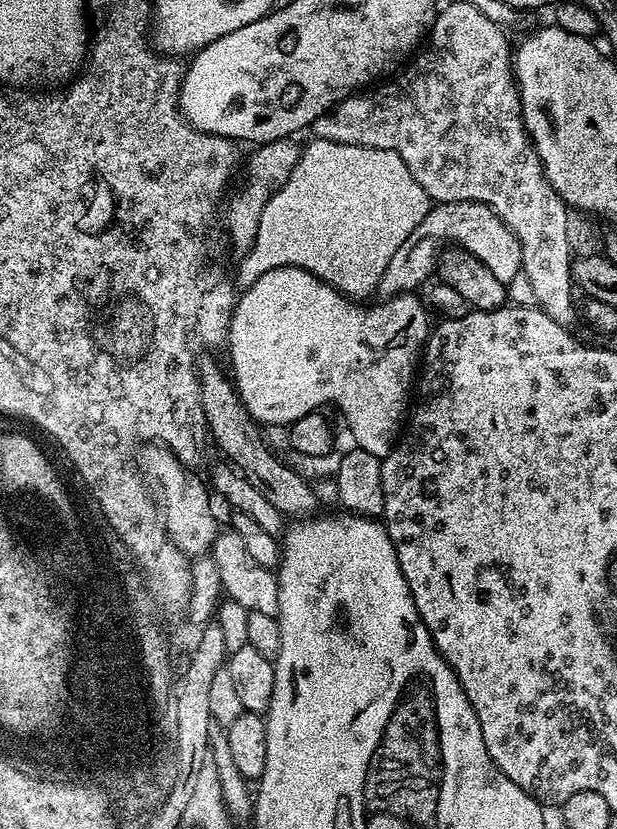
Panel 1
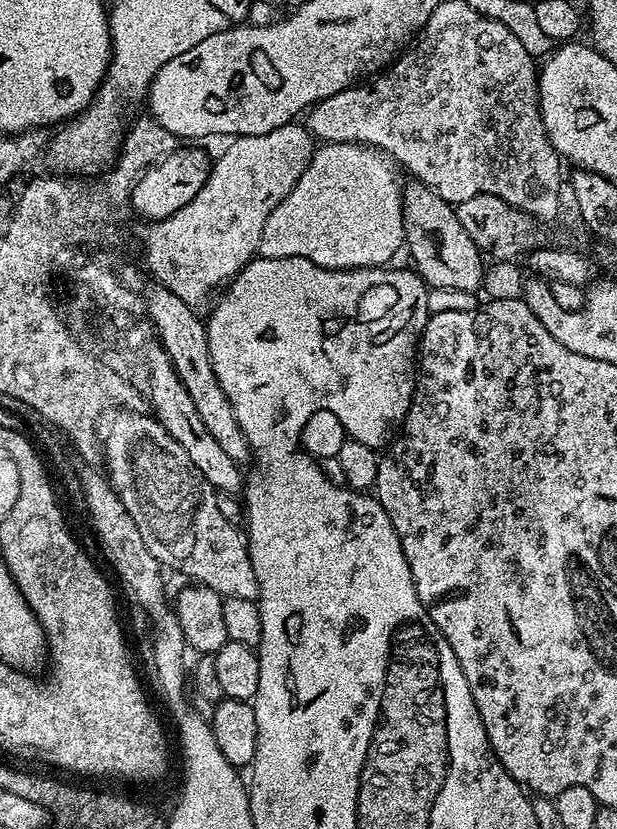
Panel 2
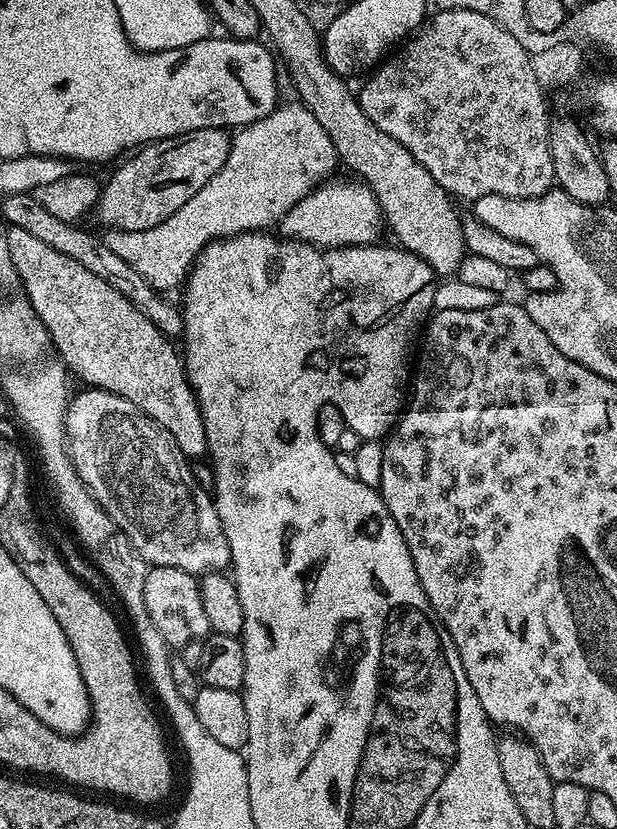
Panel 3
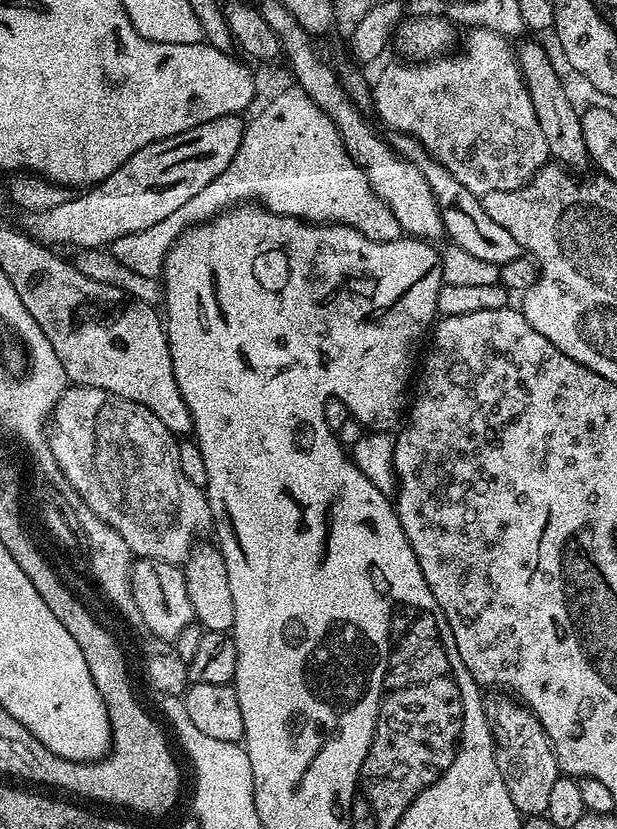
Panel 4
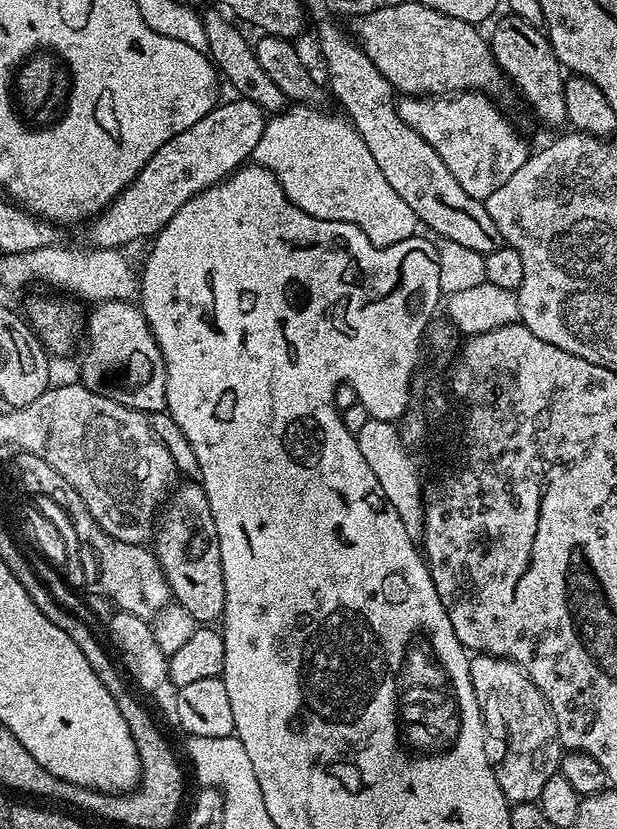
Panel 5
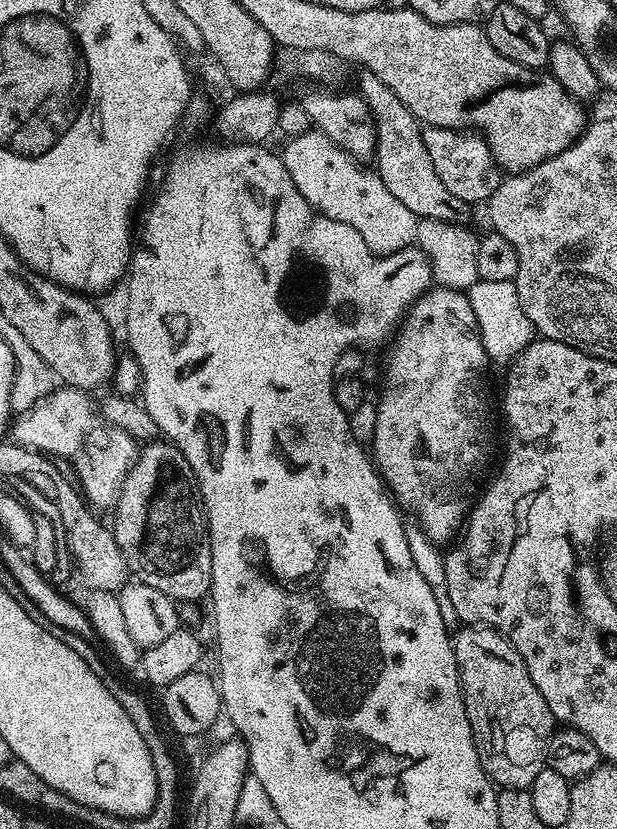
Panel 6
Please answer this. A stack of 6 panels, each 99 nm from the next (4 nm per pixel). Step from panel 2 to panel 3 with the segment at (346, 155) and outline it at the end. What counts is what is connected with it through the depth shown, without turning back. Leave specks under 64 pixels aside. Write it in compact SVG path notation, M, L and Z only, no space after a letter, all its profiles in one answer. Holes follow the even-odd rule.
M356 178L329 179L315 188L306 198L299 200L278 221L278 232L289 240L301 240L317 248L338 248L349 244L374 244L381 238L382 217L378 198L368 185Z

